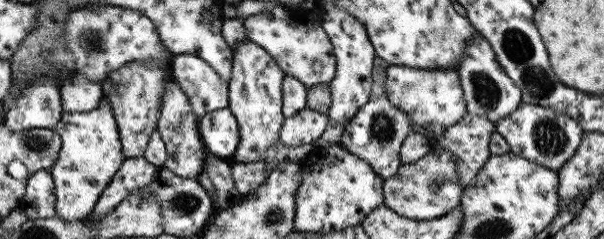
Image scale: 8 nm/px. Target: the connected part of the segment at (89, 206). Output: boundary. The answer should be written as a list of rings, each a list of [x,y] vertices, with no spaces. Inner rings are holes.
[[[105,96],[95,110],[71,114],[64,112],[62,120],[53,130],[62,138],[58,161],[49,169],[57,192],[57,205],[54,208],[59,219],[73,223],[93,213],[103,190],[117,177],[122,163],[126,161],[126,154],[122,151],[114,111]]]

